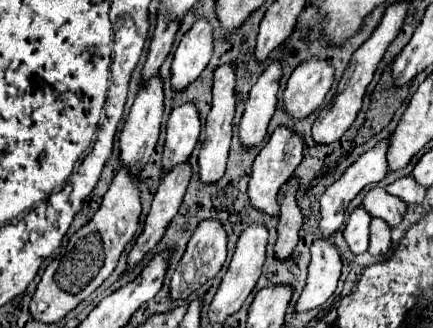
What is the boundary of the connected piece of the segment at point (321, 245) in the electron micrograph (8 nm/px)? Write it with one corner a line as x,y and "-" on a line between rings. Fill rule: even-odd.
318,238
316,244
312,244
312,260
308,266
308,280
306,286
294,306
296,312
312,310
320,304
324,304
336,290
338,278
340,278
340,254
336,246
330,240

